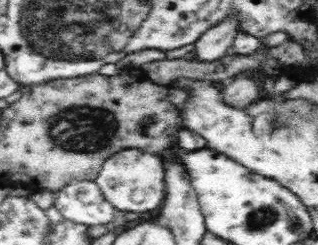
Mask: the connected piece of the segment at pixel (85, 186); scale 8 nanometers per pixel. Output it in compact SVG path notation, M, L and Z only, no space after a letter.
M95 181L66 183L62 190L55 192L54 208L78 224L103 225L114 221L114 209L106 203L102 191Z

